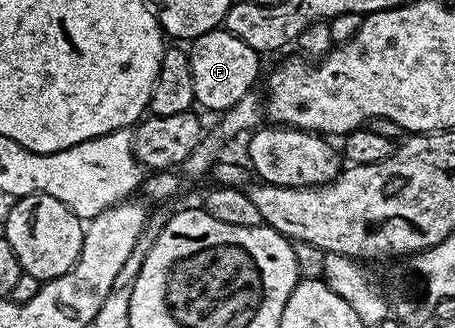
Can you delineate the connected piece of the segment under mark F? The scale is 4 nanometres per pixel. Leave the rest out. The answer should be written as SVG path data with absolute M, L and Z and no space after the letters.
M217 27L211 33L203 33L191 42L190 56L194 75L195 104L205 105L208 111L223 111L253 92L252 84L260 73L260 61L256 50L242 39Z

